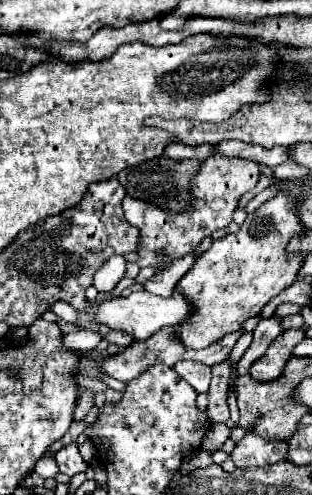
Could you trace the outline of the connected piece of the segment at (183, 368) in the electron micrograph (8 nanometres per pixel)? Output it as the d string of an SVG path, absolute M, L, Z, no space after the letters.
M179 361L173 367L187 383L193 385L193 389L207 391L209 383L211 383L211 367L199 363L199 361Z

